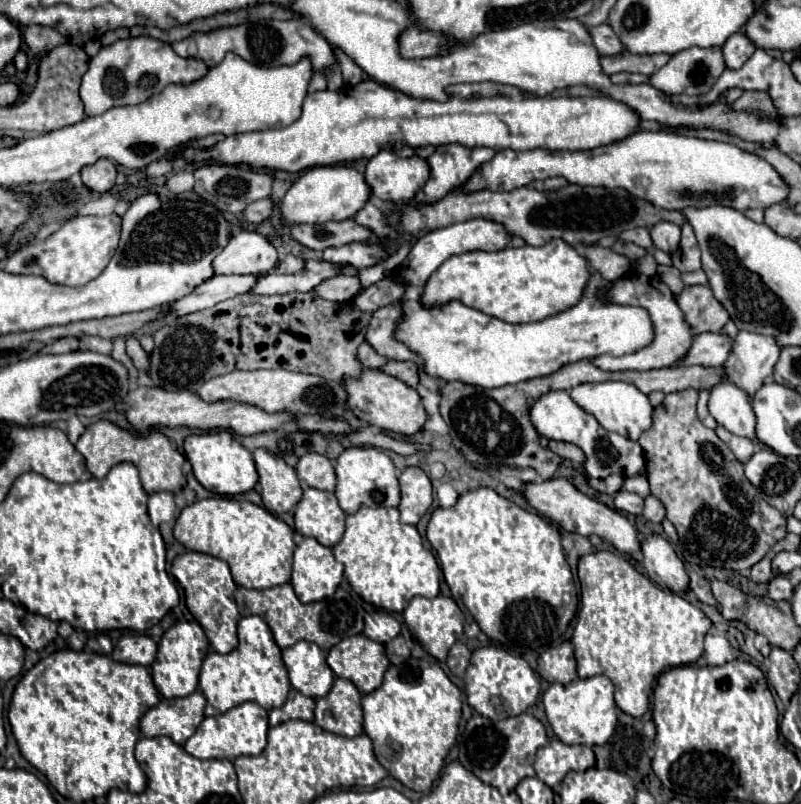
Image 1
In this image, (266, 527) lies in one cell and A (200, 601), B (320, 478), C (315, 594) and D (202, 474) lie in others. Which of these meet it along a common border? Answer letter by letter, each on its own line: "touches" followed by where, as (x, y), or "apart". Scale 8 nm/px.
A: touches (216, 558)
B: apart
C: touches (291, 563)
D: touches (227, 495)

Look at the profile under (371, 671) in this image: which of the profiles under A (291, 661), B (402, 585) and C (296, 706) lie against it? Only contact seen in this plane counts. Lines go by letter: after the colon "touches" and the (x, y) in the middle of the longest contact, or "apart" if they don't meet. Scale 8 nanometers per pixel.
A: touches (328, 664)
B: apart
C: apart

